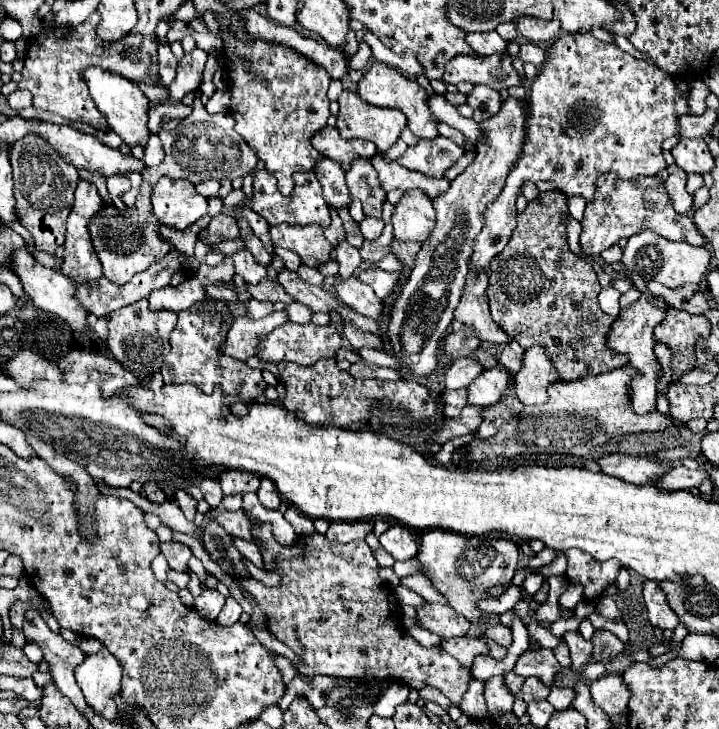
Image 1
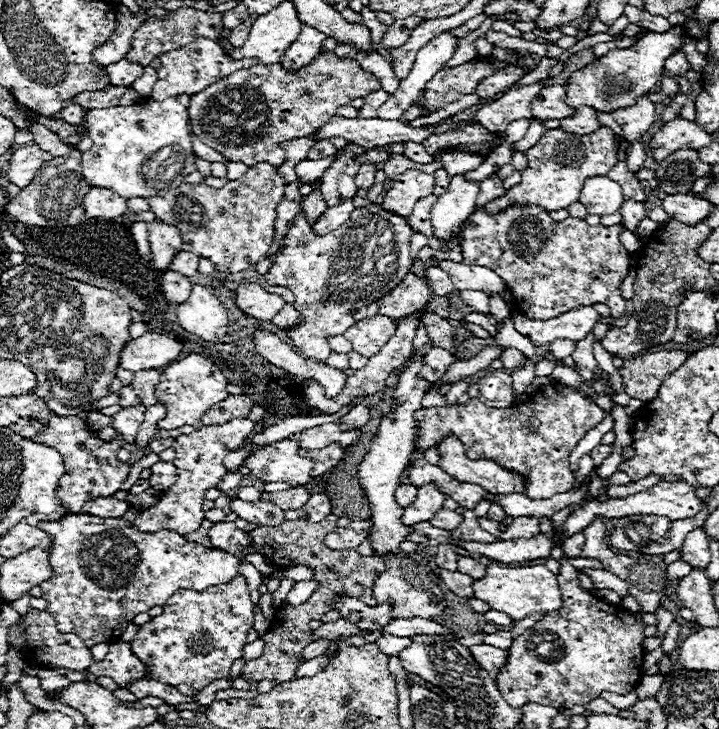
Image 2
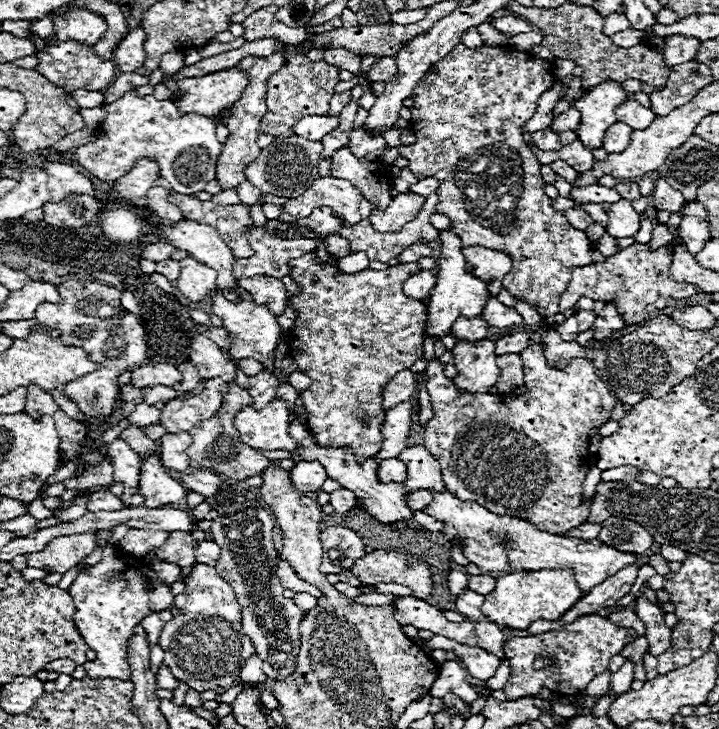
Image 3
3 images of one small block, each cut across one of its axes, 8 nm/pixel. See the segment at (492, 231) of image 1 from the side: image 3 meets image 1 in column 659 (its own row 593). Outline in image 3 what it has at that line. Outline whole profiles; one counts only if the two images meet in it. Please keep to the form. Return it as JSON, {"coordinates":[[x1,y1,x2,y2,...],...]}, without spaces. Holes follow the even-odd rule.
{"coordinates":[[112,528,96,532,94,542,102,548,102,562,79,574,68,592,76,606,72,620,84,642,96,652,96,658,82,666,86,674,90,678,130,680,132,670,128,664,128,640,134,636,136,624,150,612,166,610,174,602,174,594,168,584,158,580,146,560,126,556,118,544,108,544,110,536]]}

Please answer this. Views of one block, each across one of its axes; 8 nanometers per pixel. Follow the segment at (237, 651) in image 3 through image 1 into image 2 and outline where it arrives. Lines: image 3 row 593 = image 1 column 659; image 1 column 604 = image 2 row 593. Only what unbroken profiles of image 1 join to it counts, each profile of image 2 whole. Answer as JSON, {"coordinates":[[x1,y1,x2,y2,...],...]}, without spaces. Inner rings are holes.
{"coordinates":[[234,576,230,582,210,586,202,592,174,592,164,606,164,614,140,626,130,646,154,670,150,678,168,686,188,684,198,692,214,680,228,678,234,660,242,656,244,640,252,626,254,614,246,580,244,576]]}

